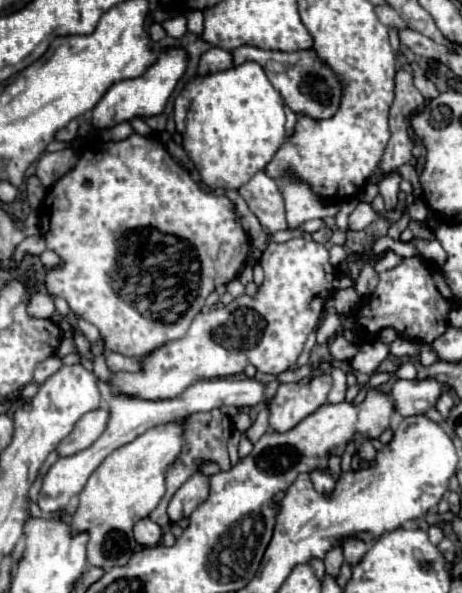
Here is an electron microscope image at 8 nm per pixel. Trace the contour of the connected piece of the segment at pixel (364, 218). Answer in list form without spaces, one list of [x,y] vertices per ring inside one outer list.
[[[358,203],[358,207],[350,213],[350,225],[348,231],[362,231],[364,227],[368,227],[372,221],[376,221],[378,213],[372,209],[370,203]]]

